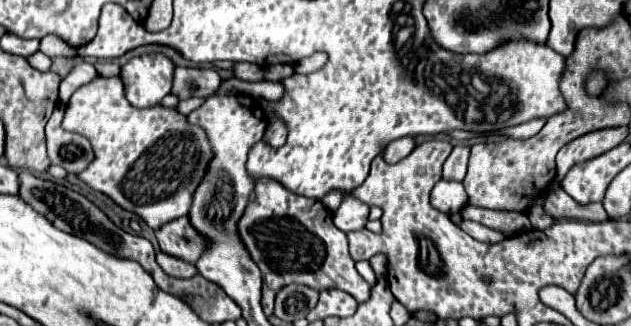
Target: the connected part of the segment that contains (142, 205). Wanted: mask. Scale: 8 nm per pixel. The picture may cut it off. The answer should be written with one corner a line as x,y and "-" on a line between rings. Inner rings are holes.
98,76
86,86
80,86
72,94
62,126
68,132
78,132
86,136
94,148
96,154
94,162
84,172
78,174
80,180
84,180
90,188
108,194
124,210
136,212
154,230
158,230
162,224
170,220
188,216
190,198
194,196
198,182
202,182
202,178
206,176
208,162
214,150
210,150
206,130
202,130
200,126
190,126
190,122
186,122
186,116
180,114
176,108
166,108
160,104
150,108
136,108
126,100
120,76
112,78

